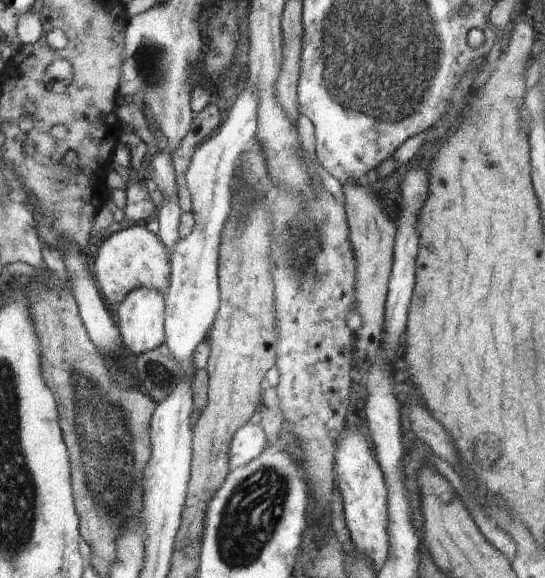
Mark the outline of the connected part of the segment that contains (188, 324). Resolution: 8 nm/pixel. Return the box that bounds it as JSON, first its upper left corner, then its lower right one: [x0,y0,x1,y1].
[164,87,257,373]

